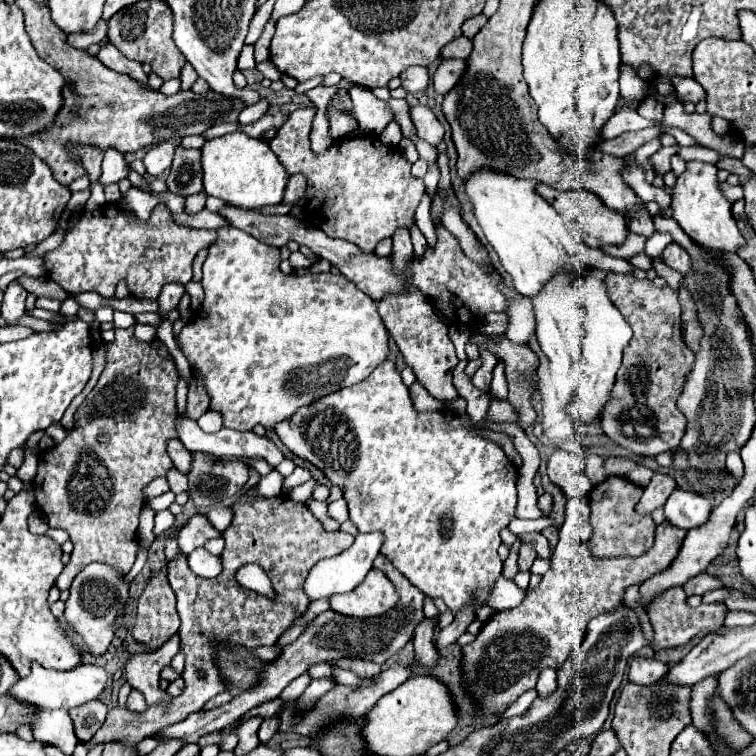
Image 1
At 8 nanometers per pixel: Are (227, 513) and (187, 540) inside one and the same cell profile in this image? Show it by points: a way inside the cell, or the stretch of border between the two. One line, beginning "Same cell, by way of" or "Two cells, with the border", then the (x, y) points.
Two cells, with the border (199, 512), (222, 534)

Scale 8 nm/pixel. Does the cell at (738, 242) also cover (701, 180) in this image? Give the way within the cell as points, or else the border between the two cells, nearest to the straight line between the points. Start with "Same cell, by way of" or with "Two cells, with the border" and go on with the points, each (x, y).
Same cell, by way of (719, 210)

